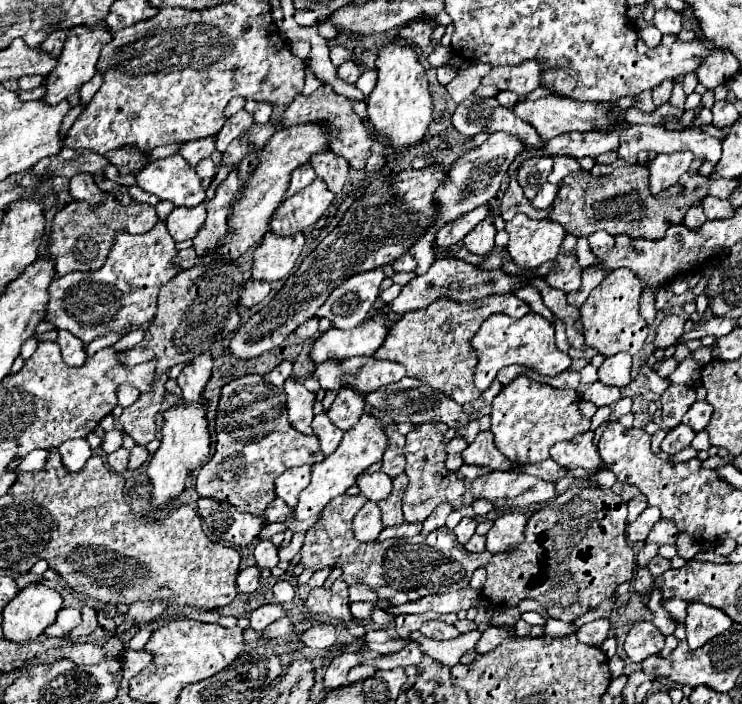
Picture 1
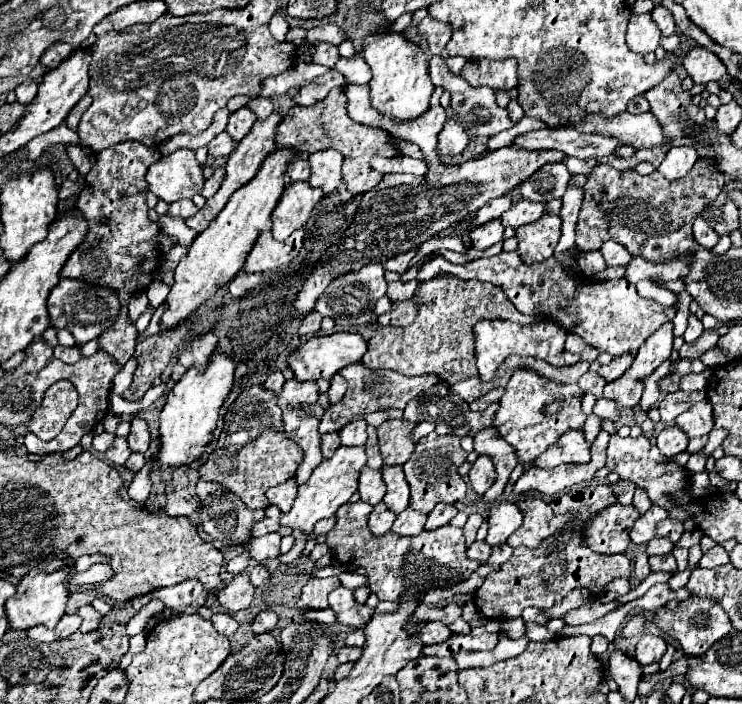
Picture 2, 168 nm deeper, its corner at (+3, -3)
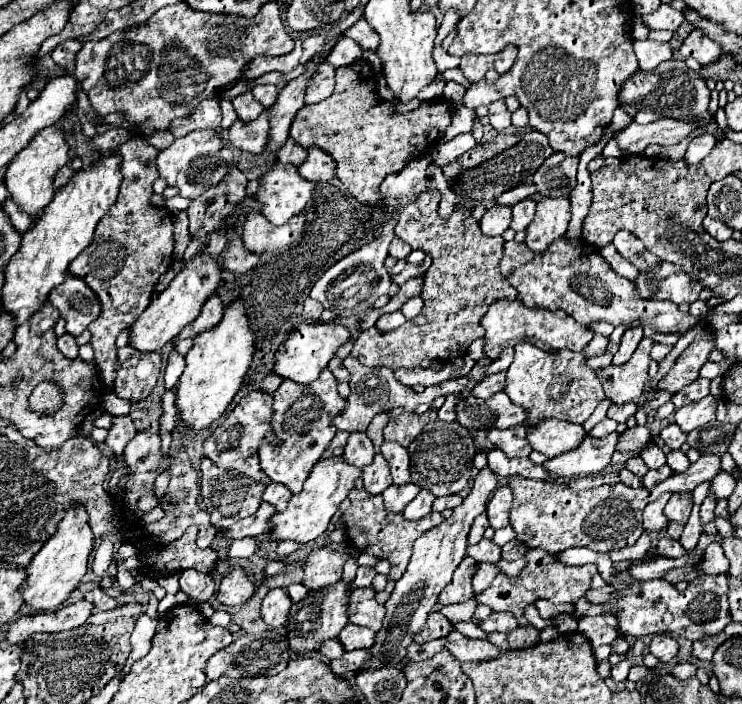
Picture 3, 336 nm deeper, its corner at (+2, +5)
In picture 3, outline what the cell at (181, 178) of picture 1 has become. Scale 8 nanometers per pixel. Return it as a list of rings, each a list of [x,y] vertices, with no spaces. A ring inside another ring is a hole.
[[[194,130],[184,138],[174,140],[172,146],[158,154],[158,172],[166,178],[168,186],[176,186],[180,190],[180,196],[194,200],[208,188],[218,186],[226,178],[226,172],[230,172],[230,166],[220,158],[222,146],[218,130]]]

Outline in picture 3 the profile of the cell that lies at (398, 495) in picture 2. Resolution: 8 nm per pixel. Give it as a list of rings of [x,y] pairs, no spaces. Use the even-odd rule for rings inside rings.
[[[384,442],[380,452],[384,454],[384,458],[390,464],[394,484],[410,482],[410,454],[408,454],[408,450],[404,446],[400,446],[398,442]]]

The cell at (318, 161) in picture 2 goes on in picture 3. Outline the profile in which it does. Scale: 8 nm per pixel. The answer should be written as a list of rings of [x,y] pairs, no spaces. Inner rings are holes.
[[[310,148],[308,158],[298,166],[298,172],[302,178],[312,182],[326,182],[336,176],[336,164],[334,158],[320,148]]]

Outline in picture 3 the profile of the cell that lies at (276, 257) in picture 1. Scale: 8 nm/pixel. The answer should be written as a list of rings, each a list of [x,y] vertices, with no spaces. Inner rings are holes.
[[[250,212],[242,224],[244,248],[254,254],[266,254],[292,244],[304,230],[304,214],[292,216],[284,226],[270,224],[260,212]]]

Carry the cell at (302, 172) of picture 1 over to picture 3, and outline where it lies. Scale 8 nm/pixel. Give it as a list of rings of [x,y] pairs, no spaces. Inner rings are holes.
[[[286,140],[286,144],[278,150],[278,162],[282,162],[282,164],[294,164],[294,166],[300,166],[304,160],[306,160],[306,150],[300,146],[300,144],[296,144],[294,140]]]

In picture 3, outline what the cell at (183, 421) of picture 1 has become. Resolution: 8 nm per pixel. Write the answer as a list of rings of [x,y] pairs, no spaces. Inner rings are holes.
[[[234,300],[232,306],[226,308],[224,318],[214,328],[194,338],[194,344],[186,354],[186,368],[180,376],[176,398],[180,416],[194,430],[208,428],[214,420],[218,420],[224,414],[252,364],[254,346],[256,336],[250,328],[246,308],[240,300]]]

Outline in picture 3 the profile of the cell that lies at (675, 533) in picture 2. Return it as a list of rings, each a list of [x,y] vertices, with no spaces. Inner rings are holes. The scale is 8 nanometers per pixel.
[[[672,494],[672,498],[668,500],[668,504],[664,508],[664,514],[672,522],[686,524],[690,510],[692,510],[692,496],[690,494]]]

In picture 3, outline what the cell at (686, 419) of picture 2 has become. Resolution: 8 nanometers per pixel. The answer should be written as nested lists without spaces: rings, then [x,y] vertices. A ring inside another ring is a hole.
[[[706,396],[704,400],[698,400],[688,406],[678,408],[674,414],[674,420],[682,428],[682,431],[688,434],[692,430],[704,426],[706,422],[714,420],[716,406],[718,406],[718,400],[714,396]]]

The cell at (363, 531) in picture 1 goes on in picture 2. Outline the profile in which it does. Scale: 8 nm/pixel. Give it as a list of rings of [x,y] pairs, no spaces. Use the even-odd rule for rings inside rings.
[[[379,502],[377,506],[373,506],[373,512],[369,514],[367,528],[373,536],[381,536],[381,534],[389,532],[393,520],[395,520],[395,514],[383,502]]]

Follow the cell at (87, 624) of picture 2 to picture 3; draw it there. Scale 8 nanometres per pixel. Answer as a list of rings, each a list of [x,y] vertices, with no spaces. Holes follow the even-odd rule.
[[[98,586],[98,588],[94,588],[94,590],[90,590],[84,598],[86,598],[88,602],[92,602],[92,604],[94,604],[94,614],[96,614],[96,612],[110,610],[110,608],[116,608],[116,606],[118,606],[118,600],[116,600],[116,598],[112,598],[112,596],[108,596],[100,586]]]

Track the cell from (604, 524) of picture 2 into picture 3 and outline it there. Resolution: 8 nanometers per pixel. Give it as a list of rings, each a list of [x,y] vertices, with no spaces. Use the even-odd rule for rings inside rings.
[[[702,454],[698,462],[690,464],[684,472],[674,472],[654,488],[630,488],[626,484],[598,486],[590,490],[572,492],[562,480],[528,480],[522,476],[508,476],[508,486],[514,494],[510,524],[516,530],[516,538],[528,548],[542,548],[550,554],[560,554],[572,546],[586,546],[594,552],[612,552],[636,544],[642,528],[642,510],[648,502],[660,494],[688,492],[702,482],[710,482],[720,470],[720,458],[714,454]]]

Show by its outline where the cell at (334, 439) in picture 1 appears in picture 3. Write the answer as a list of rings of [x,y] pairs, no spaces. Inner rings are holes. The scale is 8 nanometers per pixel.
[[[338,432],[338,434],[332,438],[332,442],[330,442],[331,449],[324,452],[320,460],[329,456],[342,456],[342,454],[344,454],[344,446],[346,446],[346,440],[348,440],[348,436],[350,436],[348,432]]]

